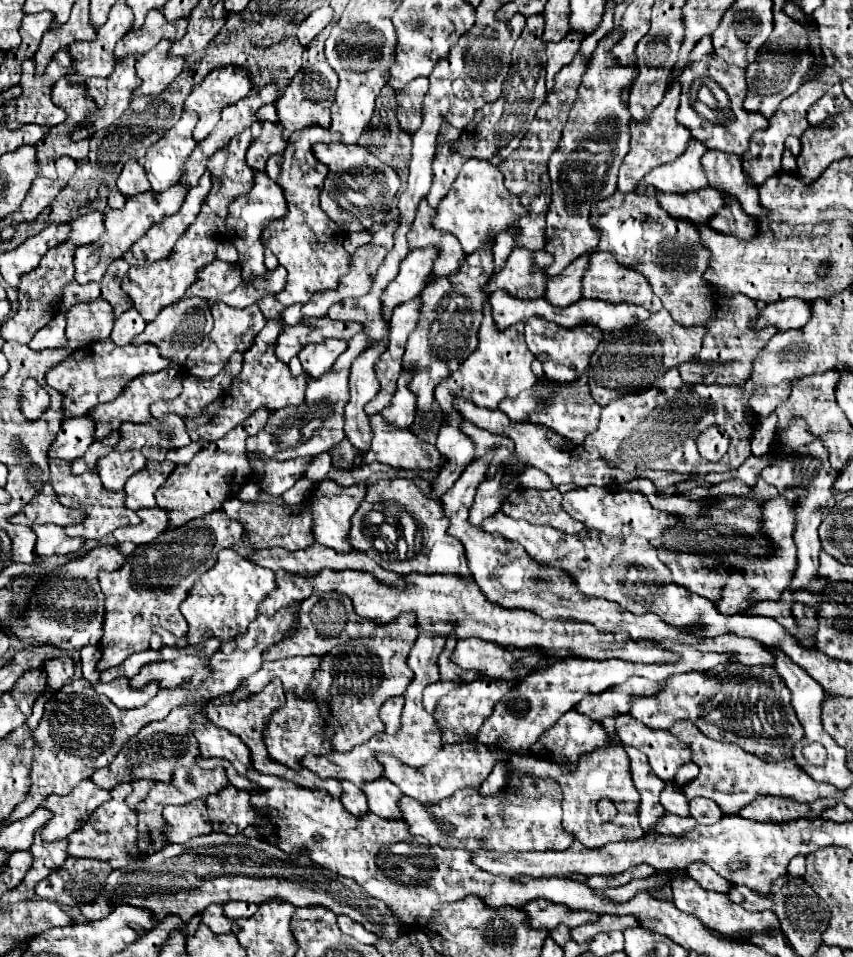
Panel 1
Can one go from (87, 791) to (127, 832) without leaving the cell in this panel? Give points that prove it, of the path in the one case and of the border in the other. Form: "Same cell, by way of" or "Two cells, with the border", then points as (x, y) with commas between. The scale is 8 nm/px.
Two cells, with the border (67, 840), (70, 834), (77, 832), (86, 824), (87, 819), (90, 819), (92, 812), (98, 806), (101, 806), (111, 798), (110, 791)

